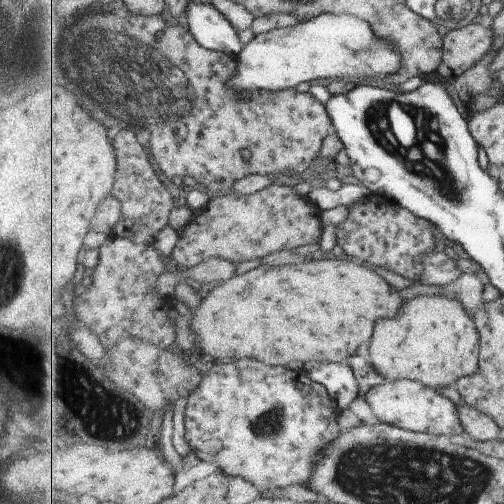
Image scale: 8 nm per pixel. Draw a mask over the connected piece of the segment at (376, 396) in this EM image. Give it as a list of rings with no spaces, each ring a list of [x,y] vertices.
[[[386,380],[381,386],[373,386],[367,394],[367,403],[381,423],[437,436],[455,436],[459,432],[465,432],[457,406],[437,389],[429,388],[416,380]]]

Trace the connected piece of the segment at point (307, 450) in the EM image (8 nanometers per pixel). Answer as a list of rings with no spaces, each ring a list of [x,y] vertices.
[[[241,358],[235,362],[218,364],[210,369],[199,386],[188,396],[185,412],[185,438],[200,460],[213,462],[228,477],[245,478],[265,494],[289,486],[308,488],[313,476],[313,458],[333,444],[339,431],[339,407],[328,389],[312,380],[307,371],[291,368],[271,368],[259,360]]]

